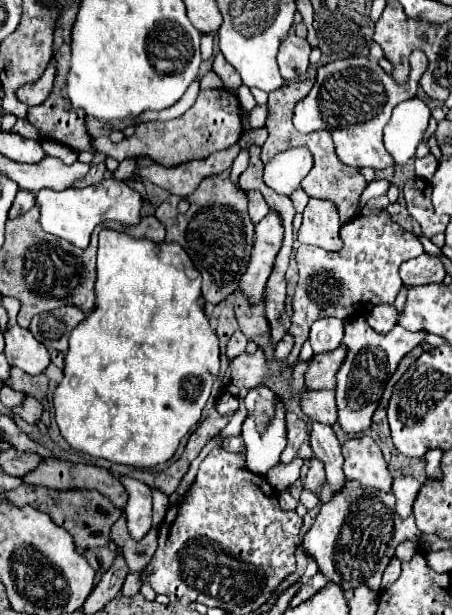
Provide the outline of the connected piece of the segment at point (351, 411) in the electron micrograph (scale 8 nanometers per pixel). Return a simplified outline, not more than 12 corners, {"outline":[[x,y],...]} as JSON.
{"outline":[[344,320],[338,422],[348,434],[370,418],[398,362],[428,332],[374,332]]}

